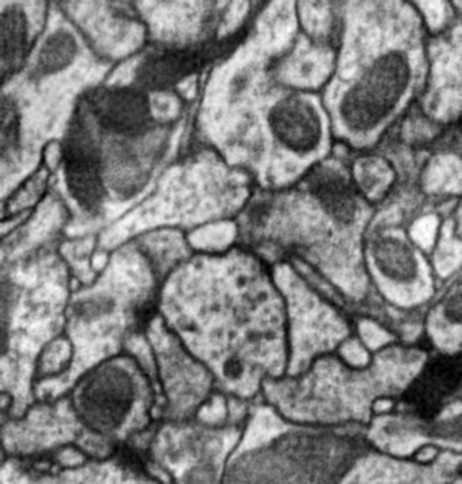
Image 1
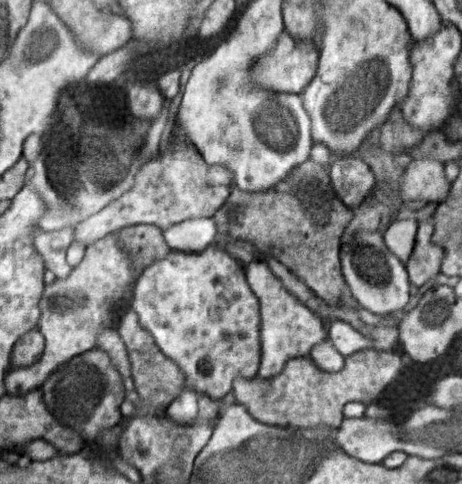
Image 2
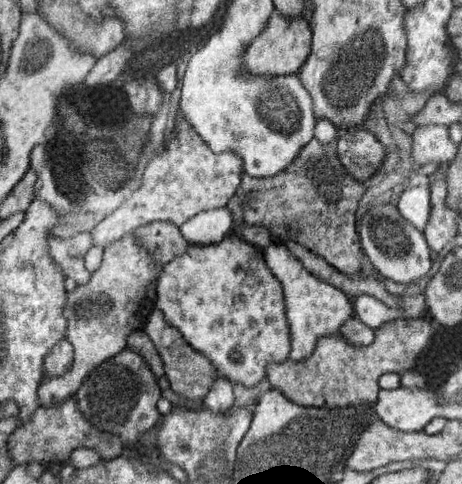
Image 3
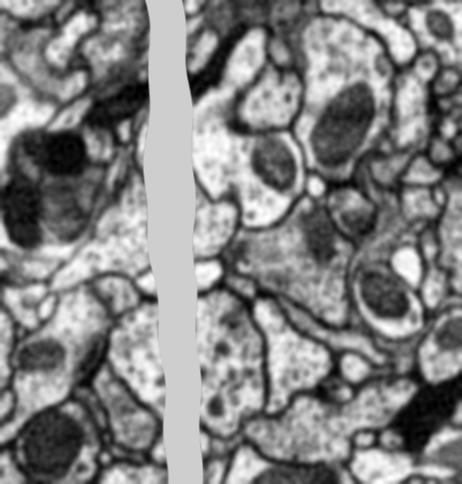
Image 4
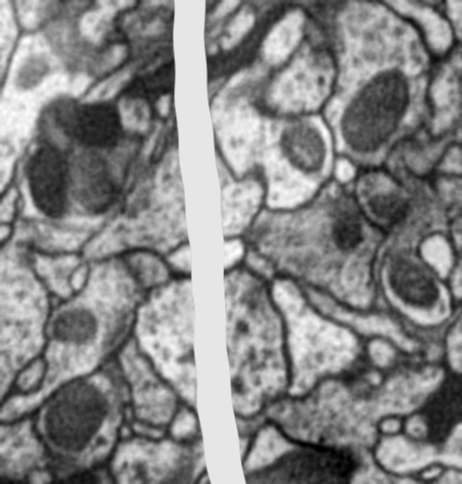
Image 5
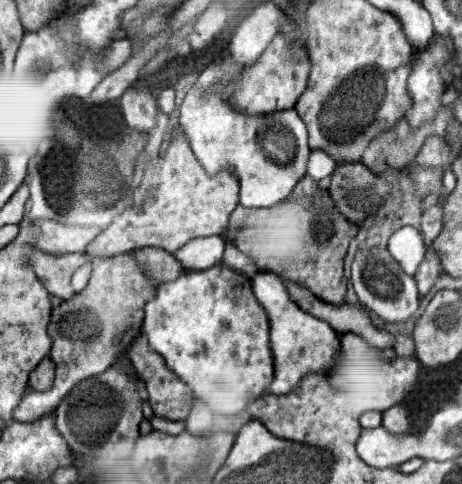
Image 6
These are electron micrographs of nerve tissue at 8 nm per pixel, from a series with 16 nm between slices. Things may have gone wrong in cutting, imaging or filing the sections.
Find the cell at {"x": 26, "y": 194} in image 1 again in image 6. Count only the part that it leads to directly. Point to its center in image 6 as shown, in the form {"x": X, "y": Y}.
{"x": 12, "y": 214}

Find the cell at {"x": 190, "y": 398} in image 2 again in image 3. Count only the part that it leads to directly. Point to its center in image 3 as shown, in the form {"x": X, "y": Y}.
{"x": 221, "y": 401}

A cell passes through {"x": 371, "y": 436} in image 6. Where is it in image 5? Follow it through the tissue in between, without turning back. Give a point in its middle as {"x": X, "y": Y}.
{"x": 389, "y": 452}

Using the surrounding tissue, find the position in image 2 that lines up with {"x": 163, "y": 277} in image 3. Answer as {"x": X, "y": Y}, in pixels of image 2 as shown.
{"x": 142, "y": 280}

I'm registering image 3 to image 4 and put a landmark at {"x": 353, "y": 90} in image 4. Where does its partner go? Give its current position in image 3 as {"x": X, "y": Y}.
{"x": 365, "y": 33}

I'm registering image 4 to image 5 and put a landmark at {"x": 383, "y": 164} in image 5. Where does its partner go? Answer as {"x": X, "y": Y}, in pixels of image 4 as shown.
{"x": 352, "y": 178}

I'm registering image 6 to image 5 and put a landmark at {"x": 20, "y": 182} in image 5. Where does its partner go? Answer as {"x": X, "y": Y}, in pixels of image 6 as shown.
{"x": 31, "y": 181}

